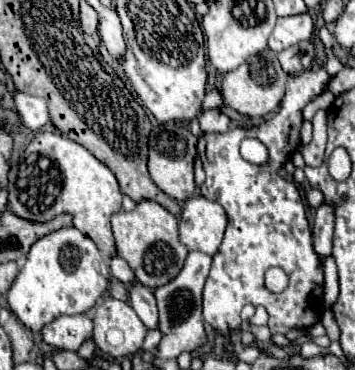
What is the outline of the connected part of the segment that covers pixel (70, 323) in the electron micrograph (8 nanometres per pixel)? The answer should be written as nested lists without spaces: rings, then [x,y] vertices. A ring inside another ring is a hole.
[[[62,315],[42,329],[42,339],[56,349],[76,351],[88,337],[92,337],[92,321],[86,315]]]

